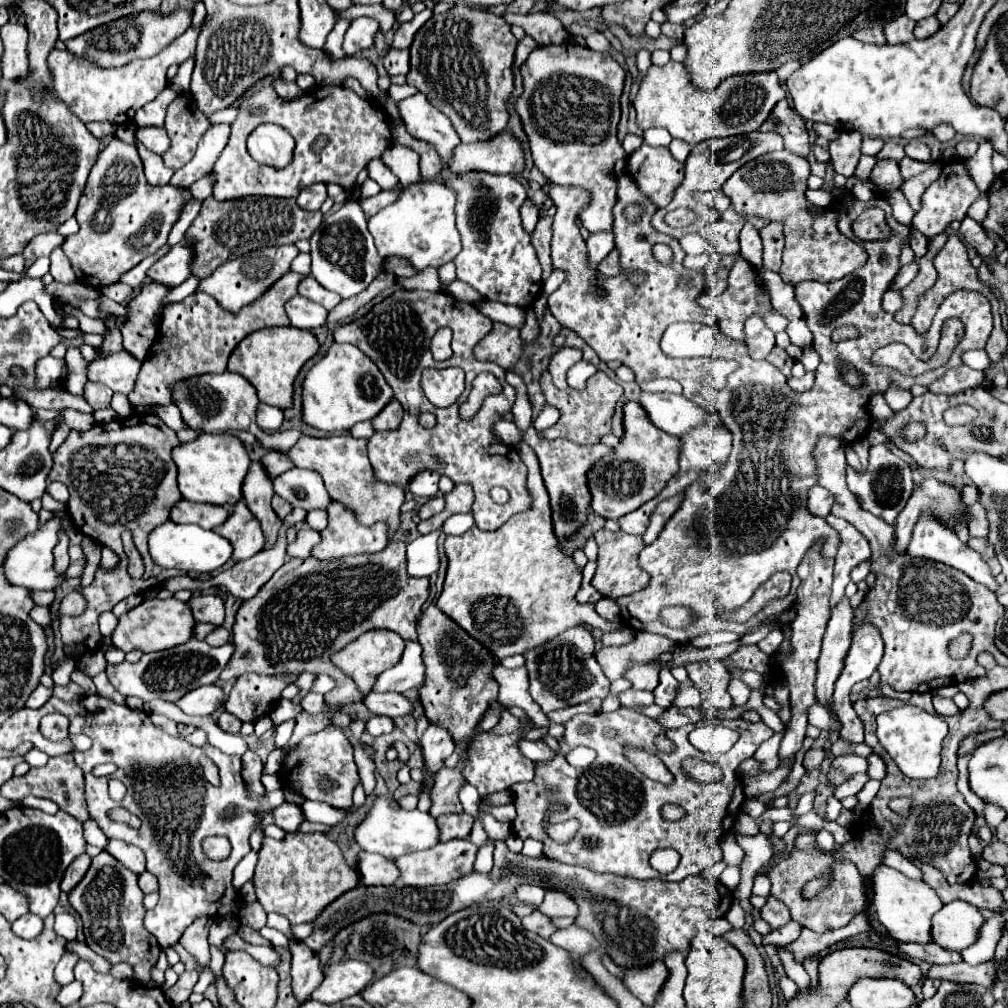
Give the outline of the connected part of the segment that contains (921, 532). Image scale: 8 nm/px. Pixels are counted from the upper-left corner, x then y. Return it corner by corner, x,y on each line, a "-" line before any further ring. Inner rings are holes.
923,515
923,517
919,519
919,523
917,523
915,531
913,531
913,539
911,539
909,547
907,547
907,553
909,553
911,557
927,557
927,559
933,559
933,561
941,561
941,563
945,563
945,565
949,565
949,567
955,567
955,569
963,571
965,575
969,575
973,581
985,585
989,591
997,591
997,589
999,589
999,583
997,583
995,577
991,575
991,569
989,569
989,565
981,559
981,555
979,555
977,551
973,551
971,547
967,547
965,543
961,543
959,537
957,537
951,529
947,529
945,525
941,525
941,523
939,523
935,517
931,517
931,515

